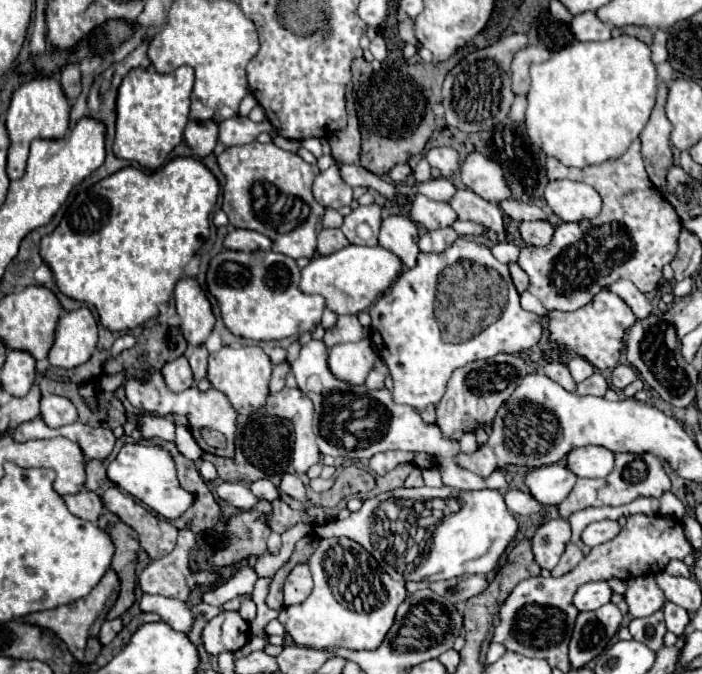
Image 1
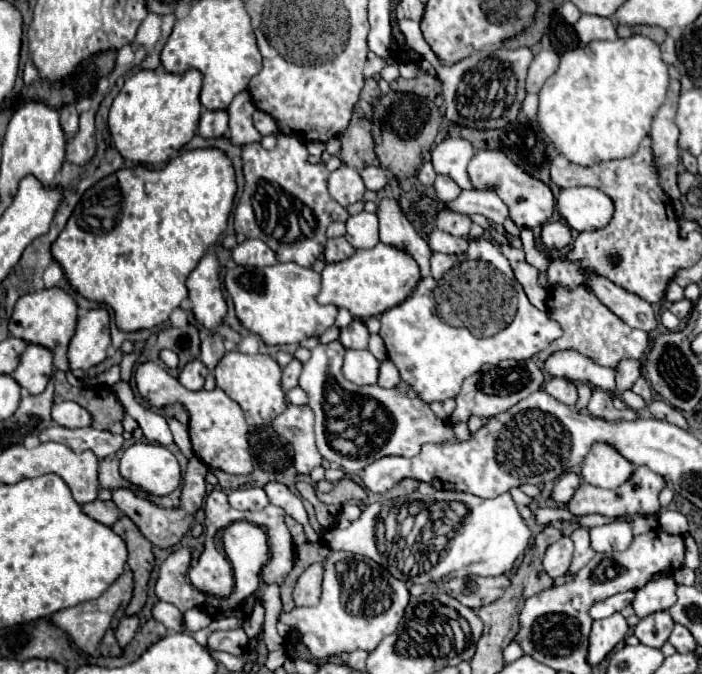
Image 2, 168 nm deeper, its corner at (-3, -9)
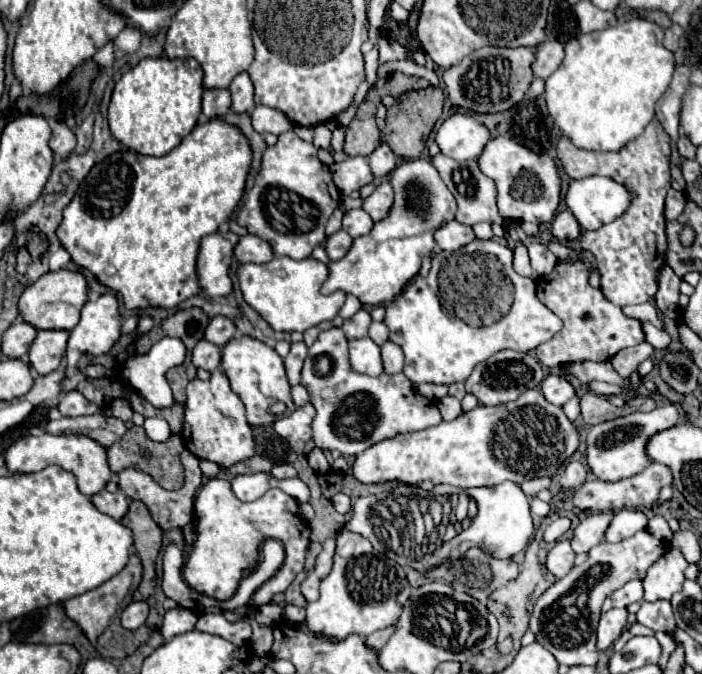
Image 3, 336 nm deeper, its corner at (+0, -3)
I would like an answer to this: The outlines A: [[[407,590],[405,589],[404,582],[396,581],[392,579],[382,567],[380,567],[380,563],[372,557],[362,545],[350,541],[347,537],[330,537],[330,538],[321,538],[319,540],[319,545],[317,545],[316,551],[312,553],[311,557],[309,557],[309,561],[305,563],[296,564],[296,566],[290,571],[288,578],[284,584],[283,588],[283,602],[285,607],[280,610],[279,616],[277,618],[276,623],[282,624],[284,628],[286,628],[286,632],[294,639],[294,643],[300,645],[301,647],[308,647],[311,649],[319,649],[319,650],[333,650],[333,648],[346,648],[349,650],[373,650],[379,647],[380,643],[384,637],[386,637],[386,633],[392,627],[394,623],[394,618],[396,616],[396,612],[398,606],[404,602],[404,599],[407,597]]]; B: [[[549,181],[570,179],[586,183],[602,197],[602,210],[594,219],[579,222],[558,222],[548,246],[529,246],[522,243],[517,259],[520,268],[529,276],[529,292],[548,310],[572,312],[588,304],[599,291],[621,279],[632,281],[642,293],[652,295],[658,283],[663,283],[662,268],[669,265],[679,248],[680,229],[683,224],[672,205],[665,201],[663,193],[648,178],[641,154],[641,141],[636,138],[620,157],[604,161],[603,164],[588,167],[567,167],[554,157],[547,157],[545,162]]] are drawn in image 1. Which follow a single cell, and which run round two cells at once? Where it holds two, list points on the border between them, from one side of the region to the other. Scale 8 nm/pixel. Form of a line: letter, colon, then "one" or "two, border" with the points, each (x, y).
A: two, border (308, 562), (307, 565), (312, 578), (311, 591), (303, 601), (285, 606)
B: one

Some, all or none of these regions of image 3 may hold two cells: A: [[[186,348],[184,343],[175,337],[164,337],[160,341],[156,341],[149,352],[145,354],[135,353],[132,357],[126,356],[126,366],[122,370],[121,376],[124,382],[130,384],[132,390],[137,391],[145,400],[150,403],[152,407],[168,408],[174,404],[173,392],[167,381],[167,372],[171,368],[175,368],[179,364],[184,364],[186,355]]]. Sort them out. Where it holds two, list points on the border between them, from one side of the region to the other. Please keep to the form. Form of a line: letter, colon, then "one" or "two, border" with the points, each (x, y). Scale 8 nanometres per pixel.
A: one

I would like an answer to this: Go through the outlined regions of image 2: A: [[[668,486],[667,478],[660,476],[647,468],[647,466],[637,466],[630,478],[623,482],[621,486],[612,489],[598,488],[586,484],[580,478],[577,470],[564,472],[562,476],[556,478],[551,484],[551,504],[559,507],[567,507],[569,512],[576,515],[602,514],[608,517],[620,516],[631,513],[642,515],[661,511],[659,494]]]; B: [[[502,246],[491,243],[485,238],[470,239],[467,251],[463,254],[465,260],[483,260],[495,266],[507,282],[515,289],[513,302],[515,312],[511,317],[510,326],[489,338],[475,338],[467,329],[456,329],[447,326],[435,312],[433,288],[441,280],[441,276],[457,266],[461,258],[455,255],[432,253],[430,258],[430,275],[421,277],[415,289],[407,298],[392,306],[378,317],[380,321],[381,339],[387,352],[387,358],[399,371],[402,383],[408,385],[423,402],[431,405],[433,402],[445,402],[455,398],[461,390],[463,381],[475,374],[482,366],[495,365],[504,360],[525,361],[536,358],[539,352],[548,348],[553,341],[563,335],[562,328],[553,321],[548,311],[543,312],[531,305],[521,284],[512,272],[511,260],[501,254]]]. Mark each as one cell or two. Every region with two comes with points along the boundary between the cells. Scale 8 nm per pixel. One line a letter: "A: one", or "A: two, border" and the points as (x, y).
A: two, border (582, 481), (574, 493), (566, 505)
B: one

